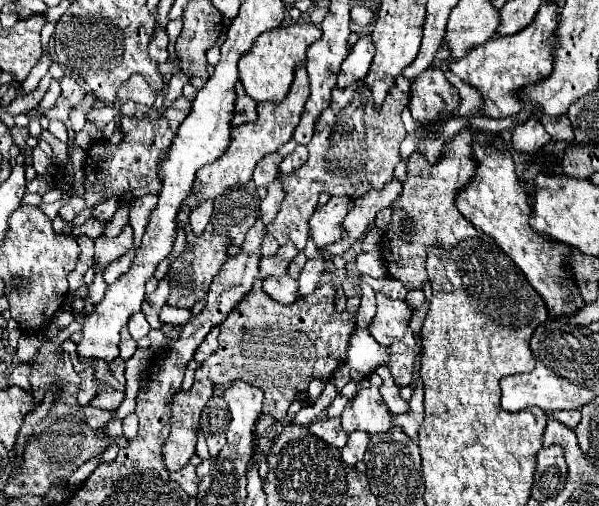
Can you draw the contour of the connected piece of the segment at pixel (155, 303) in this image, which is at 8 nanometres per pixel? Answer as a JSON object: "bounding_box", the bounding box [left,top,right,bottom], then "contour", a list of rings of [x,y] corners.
{"bounding_box":[143,275,171,329],"contour":[[[165,275],[163,279],[159,279],[159,285],[157,289],[145,297],[143,301],[143,311],[145,311],[145,317],[151,325],[151,329],[161,329],[161,319],[159,319],[159,311],[161,307],[167,303],[167,297],[169,297],[169,291],[171,291],[171,285],[169,285],[169,275]]]}

